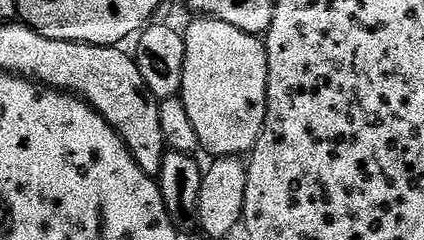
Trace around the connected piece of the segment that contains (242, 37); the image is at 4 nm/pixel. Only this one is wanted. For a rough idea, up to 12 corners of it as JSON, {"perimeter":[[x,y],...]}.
{"perimeter":[[184,28],[180,99],[201,151],[245,157],[266,117],[265,43]]}

